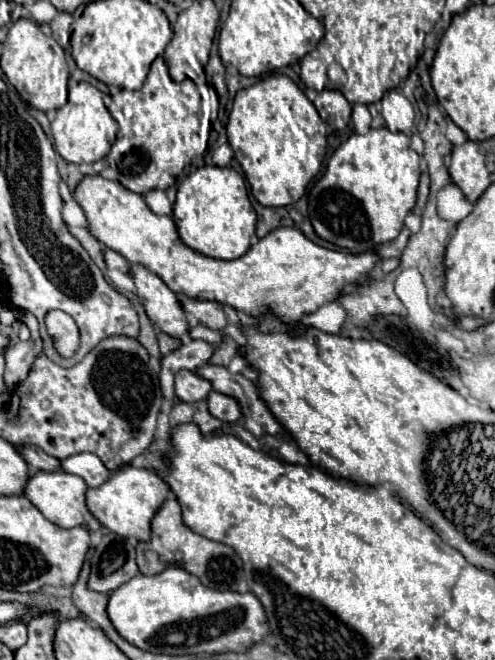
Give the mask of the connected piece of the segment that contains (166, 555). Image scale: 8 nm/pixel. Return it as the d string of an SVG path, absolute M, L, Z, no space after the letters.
M167 496L151 522L151 538L137 544L137 566L143 574L159 574L169 566L181 566L193 576L199 576L203 584L219 590L237 590L237 582L243 576L241 560L237 552L221 542L209 540L197 532L191 532L181 520L181 508L175 496Z

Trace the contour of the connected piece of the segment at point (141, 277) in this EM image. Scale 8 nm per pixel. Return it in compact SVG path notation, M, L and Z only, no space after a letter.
M141 264L131 266L129 274L137 286L137 296L143 302L145 312L155 322L155 326L159 326L159 330L175 338L187 334L189 324L183 316L183 306L177 294L171 292L171 288L167 288L167 284L159 280L159 276L149 272Z

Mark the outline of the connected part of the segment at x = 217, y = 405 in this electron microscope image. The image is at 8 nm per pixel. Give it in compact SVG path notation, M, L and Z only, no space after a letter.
M211 390L207 394L207 406L213 418L221 420L221 422L237 422L243 414L239 412L239 404L235 404L235 400L231 400L229 396L223 396L221 392Z

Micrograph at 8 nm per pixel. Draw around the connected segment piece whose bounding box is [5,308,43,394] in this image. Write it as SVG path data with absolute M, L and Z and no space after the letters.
M13 308L13 312L15 312L15 316L19 320L23 320L31 328L31 338L27 342L17 342L17 344L9 346L7 352L5 352L5 360L7 360L7 366L5 366L5 390L9 394L15 390L17 384L21 384L29 376L35 358L39 354L43 354L43 340L39 336L39 326L37 326L35 316L29 314L23 308Z

